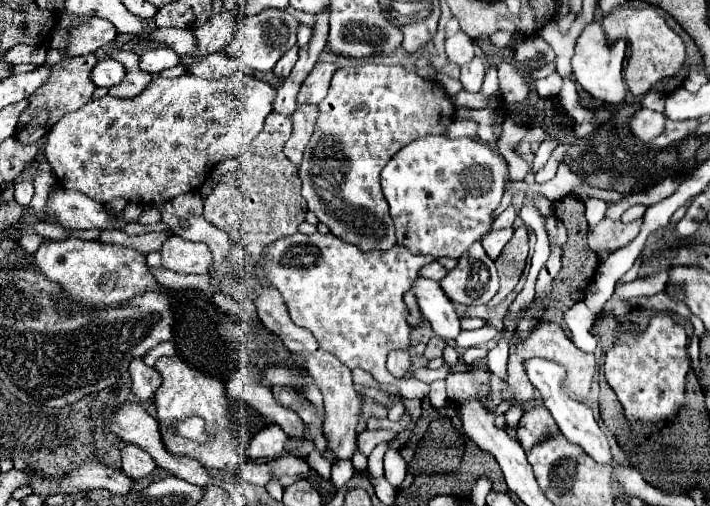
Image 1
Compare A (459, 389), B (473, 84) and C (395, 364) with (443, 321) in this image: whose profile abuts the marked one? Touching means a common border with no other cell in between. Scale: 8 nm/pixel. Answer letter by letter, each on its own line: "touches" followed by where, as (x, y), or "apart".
A: apart
B: apart
C: apart

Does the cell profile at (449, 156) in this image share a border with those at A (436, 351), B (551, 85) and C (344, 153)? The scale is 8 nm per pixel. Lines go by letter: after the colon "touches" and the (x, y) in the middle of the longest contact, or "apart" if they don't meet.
A: apart
B: apart
C: touches (381, 186)

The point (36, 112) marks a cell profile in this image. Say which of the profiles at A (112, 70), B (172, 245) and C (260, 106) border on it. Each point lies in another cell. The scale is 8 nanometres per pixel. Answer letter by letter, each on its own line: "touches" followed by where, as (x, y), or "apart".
A: touches (90, 73)
B: apart
C: touches (69, 112)

